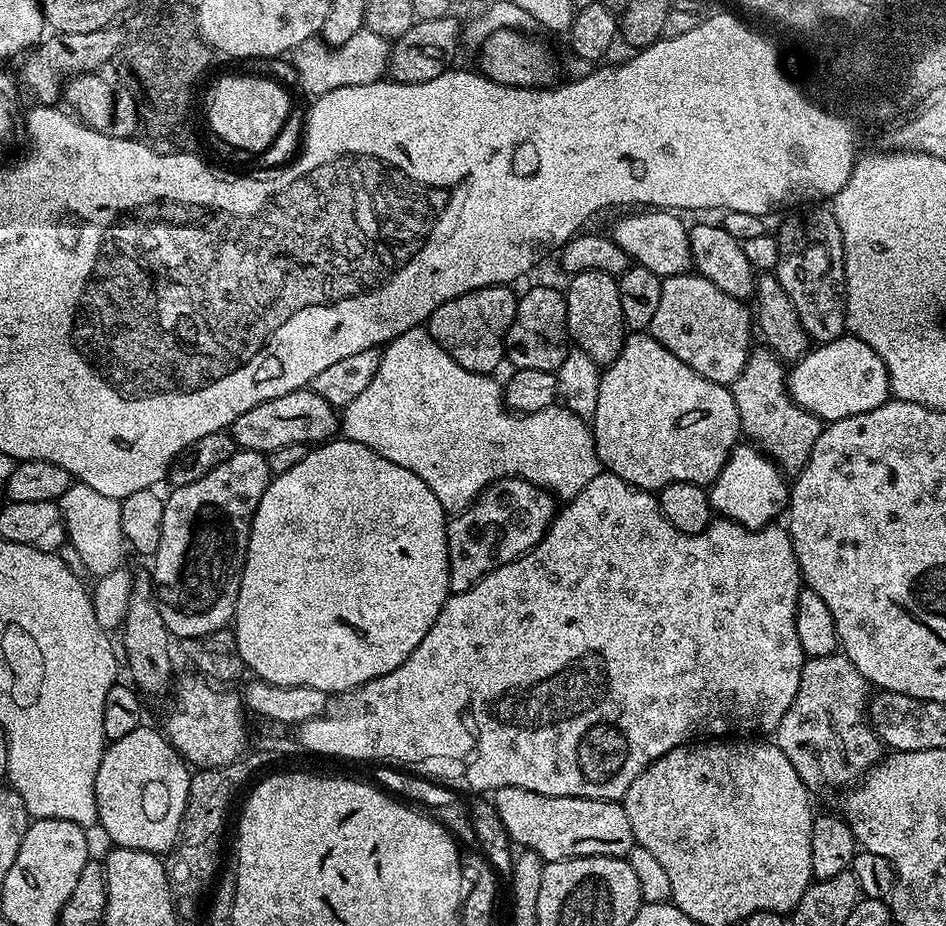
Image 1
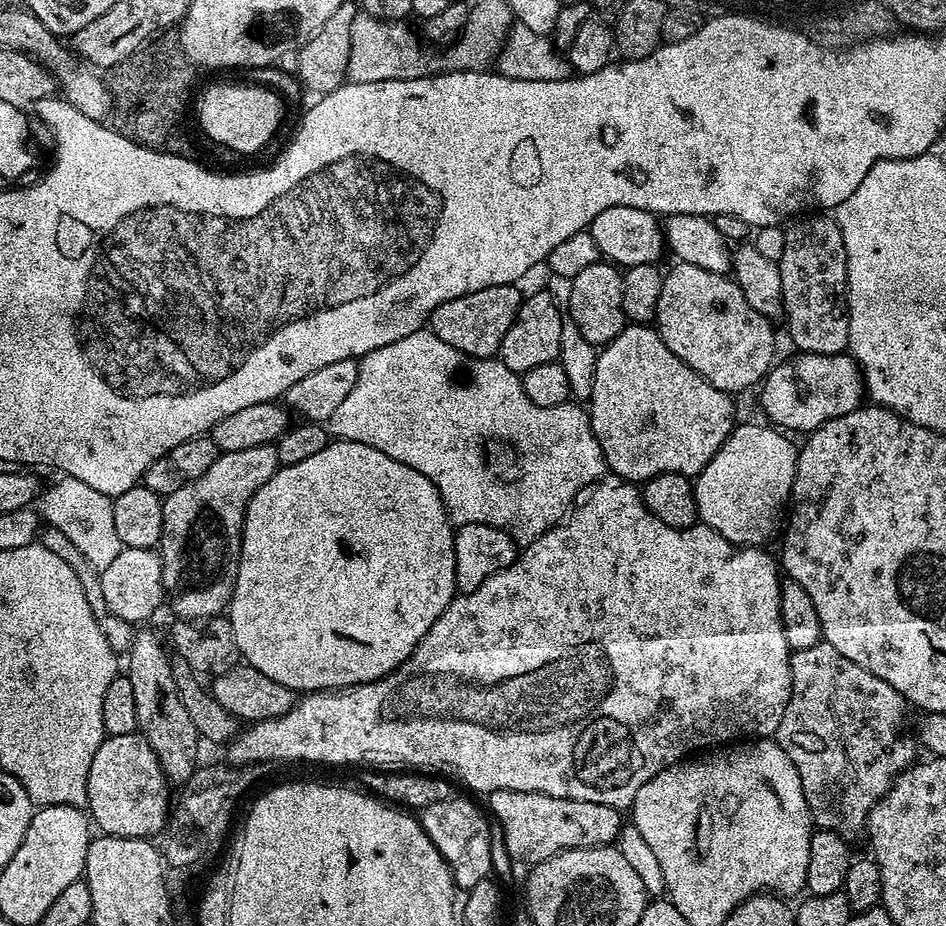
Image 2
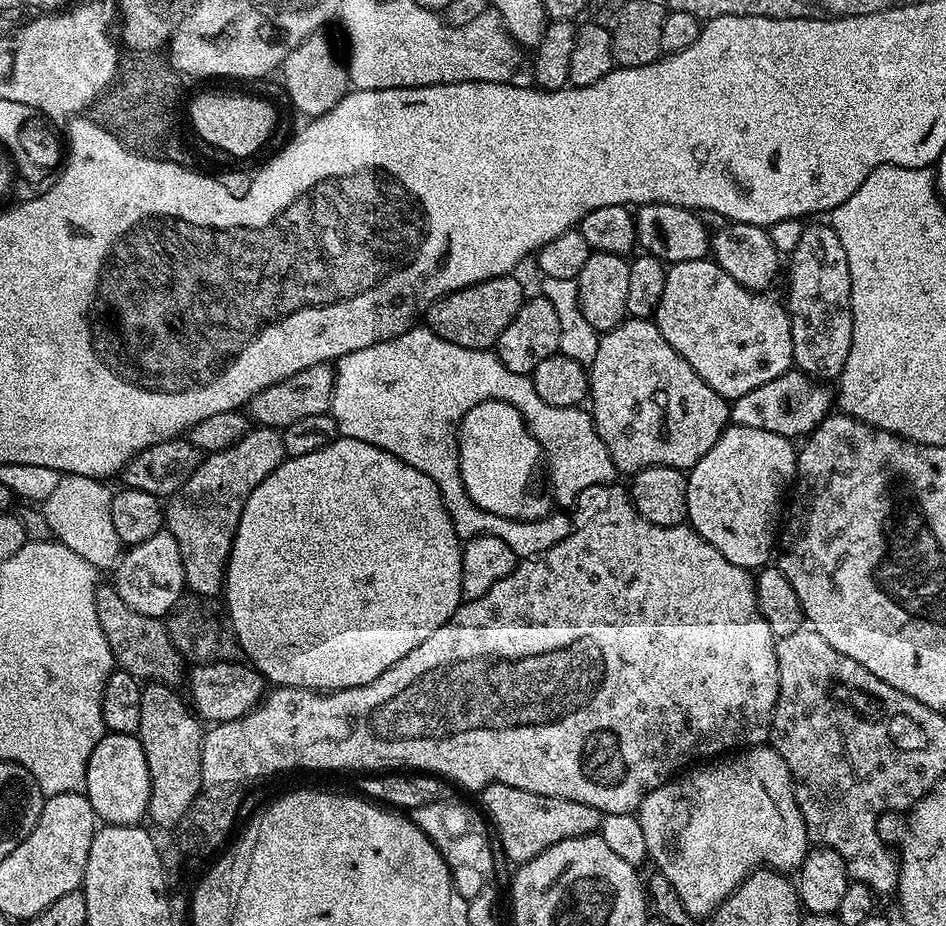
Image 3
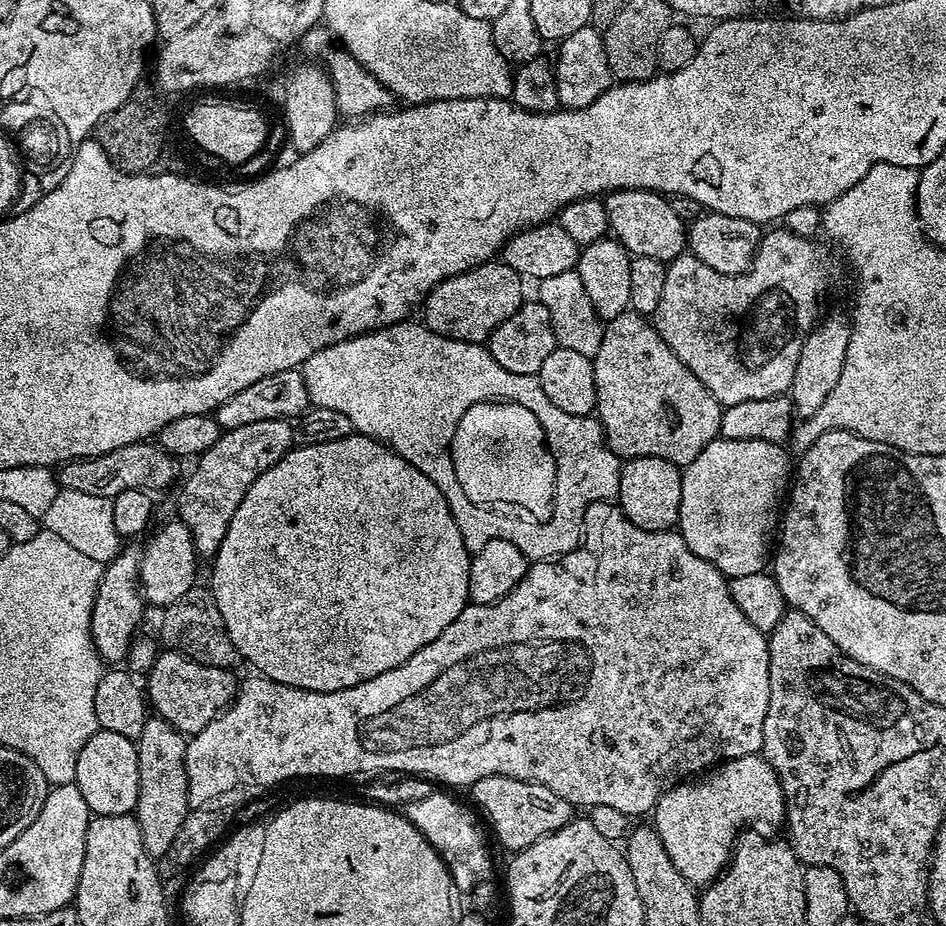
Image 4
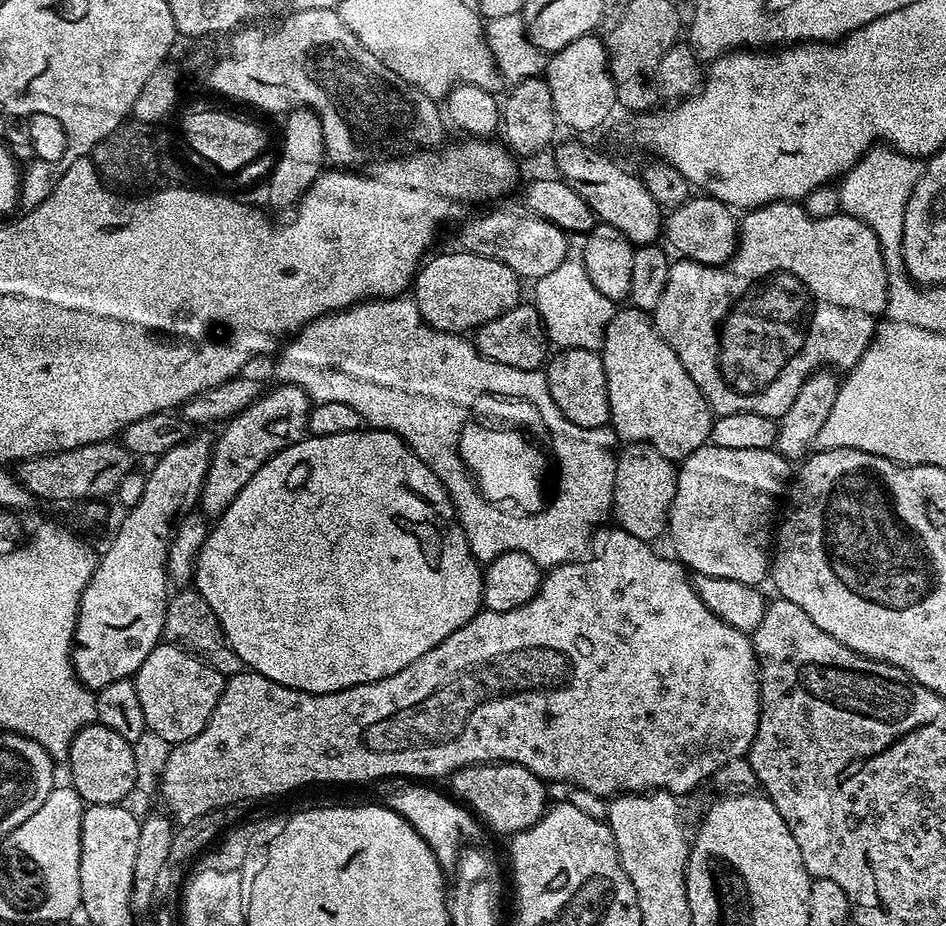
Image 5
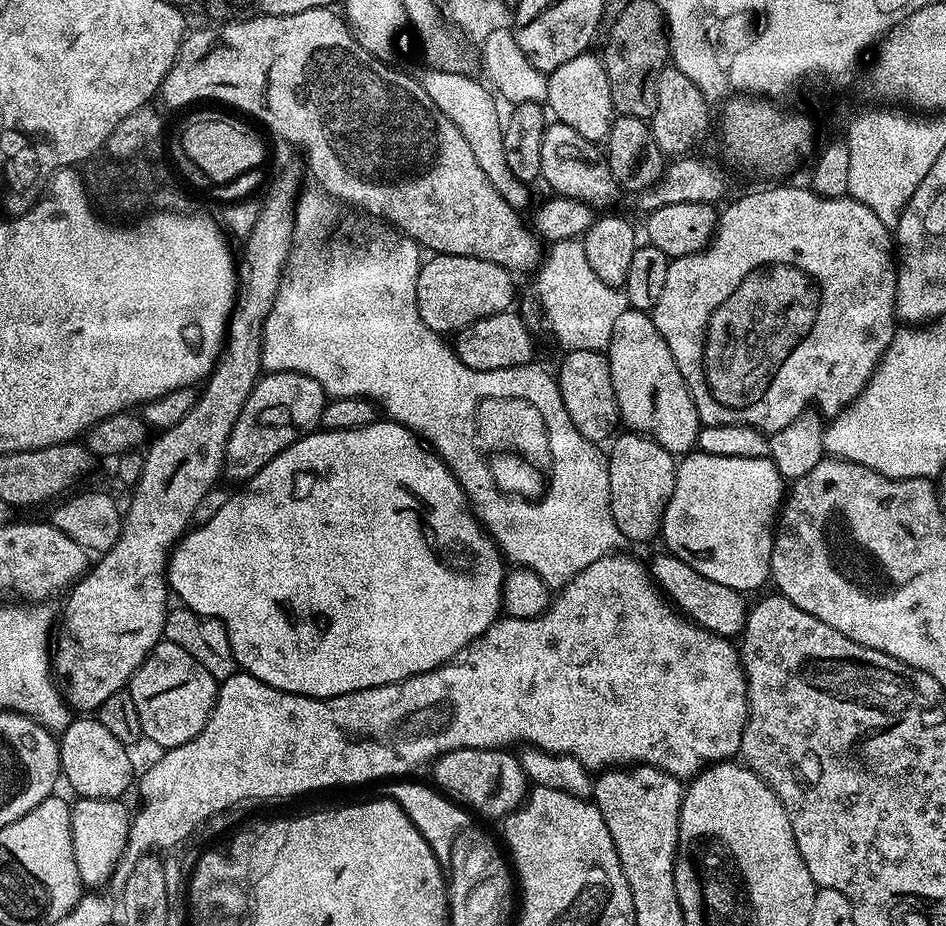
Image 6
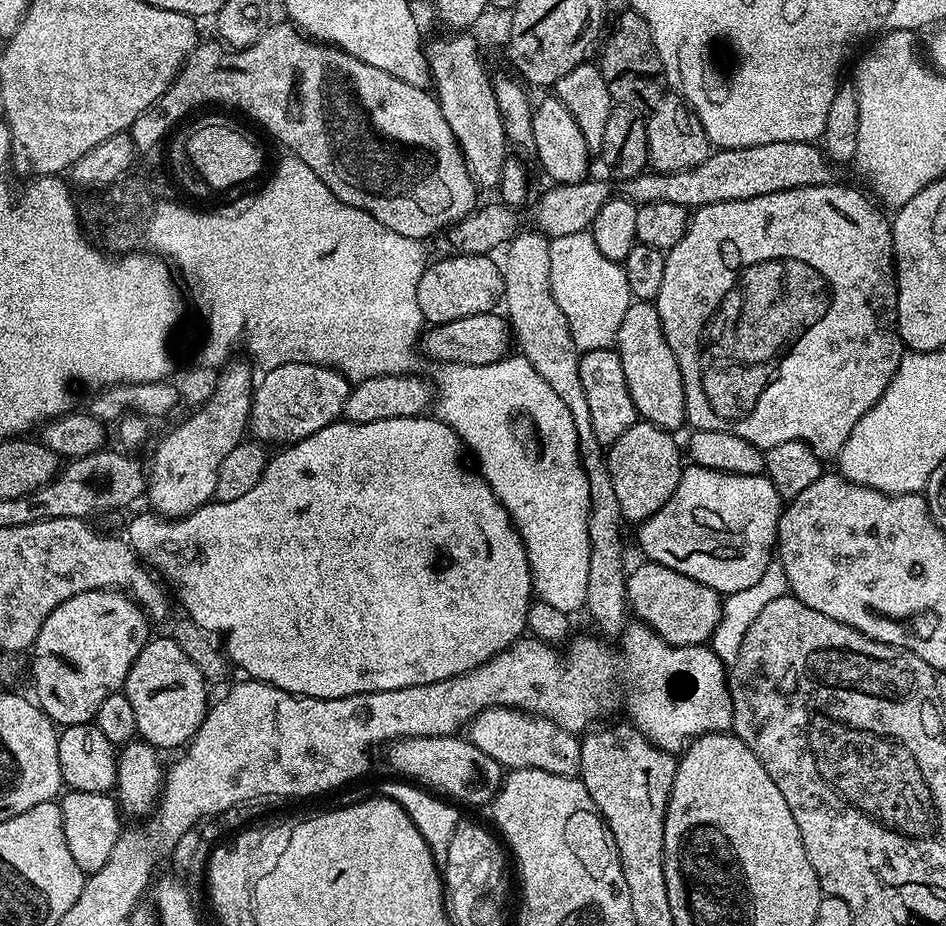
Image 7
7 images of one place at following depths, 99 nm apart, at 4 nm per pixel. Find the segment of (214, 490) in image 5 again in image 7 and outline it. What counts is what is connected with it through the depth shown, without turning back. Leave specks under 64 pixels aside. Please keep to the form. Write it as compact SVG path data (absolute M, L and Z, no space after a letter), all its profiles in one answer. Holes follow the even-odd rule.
M290 362L286 366L269 368L263 375L252 394L250 432L257 441L268 446L295 444L343 417L350 380L335 368Z

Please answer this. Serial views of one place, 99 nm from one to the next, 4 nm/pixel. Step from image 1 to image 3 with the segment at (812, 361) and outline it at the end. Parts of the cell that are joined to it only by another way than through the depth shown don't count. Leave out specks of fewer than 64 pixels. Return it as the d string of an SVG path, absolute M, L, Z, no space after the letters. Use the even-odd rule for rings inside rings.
M799 370L783 372L774 382L742 394L742 398L731 401L730 420L738 426L754 426L754 430L770 430L789 438L807 437L834 408L834 392L827 383L814 382L811 376Z

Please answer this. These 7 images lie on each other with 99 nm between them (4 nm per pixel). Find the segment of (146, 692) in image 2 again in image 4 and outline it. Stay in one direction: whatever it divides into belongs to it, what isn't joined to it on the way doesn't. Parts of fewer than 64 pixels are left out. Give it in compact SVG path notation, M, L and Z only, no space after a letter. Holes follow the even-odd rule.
M149 715L142 734L134 741L138 754L138 802L135 818L142 830L142 842L149 856L159 858L170 850L182 822L186 822L190 811L188 802L188 778L186 772L186 750L188 740L162 717Z

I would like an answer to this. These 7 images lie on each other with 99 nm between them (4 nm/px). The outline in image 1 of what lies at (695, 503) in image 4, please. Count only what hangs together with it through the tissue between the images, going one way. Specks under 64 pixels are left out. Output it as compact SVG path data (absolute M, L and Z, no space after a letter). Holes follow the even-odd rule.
M740 442L732 449L732 453L728 455L726 466L722 466L718 478L713 480L710 485L712 511L723 519L733 520L736 524L741 524L743 528L766 528L777 519L776 515L779 512L781 515L785 511L789 491L790 484L785 473L781 472L776 464L768 459L759 448L748 442Z

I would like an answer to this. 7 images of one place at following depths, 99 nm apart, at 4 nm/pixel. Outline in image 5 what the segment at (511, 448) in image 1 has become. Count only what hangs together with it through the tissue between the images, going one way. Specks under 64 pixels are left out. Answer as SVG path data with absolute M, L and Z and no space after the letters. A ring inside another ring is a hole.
M404 294L391 298L365 300L363 304L353 304L352 307L346 308L342 312L319 316L317 320L312 320L310 323L305 324L288 342L289 344L285 348L283 345L279 349L278 355L275 357L275 359L277 358L277 381L298 386L306 393L309 401L318 404L322 402L342 402L343 405L350 406L353 410L358 410L361 421L369 429L393 432L395 436L402 438L406 442L406 446L410 446L410 450L414 450L414 454L418 454L418 458L422 458L422 462L426 462L426 466L430 466L430 470L434 470L434 474L438 474L438 482L442 482L442 486L446 486L446 494L450 494L450 502L456 511L456 521L462 526L462 530L466 534L466 542L470 542L470 550L474 553L476 559L480 561L481 565L488 565L490 561L498 558L504 552L521 552L522 554L527 554L529 558L534 558L534 562L538 562L541 569L551 570L559 566L559 564L574 564L577 560L585 559L589 555L592 547L592 536L597 528L607 521L604 519L609 519L612 516L614 466L618 455L618 437L611 427L583 428L582 426L574 426L567 420L562 414L562 410L558 410L558 406L554 406L554 398L550 398L548 377L543 371L518 370L514 366L502 366L502 362L487 360L482 353L476 351L476 345L471 339L455 332L443 332L428 325L420 316L415 299L409 298ZM480 392L512 392L512 396L527 396L530 400L535 401L537 408L540 408L541 412L544 412L544 420L548 420L548 428L552 428L552 436L556 436L556 452L560 452L560 464L564 466L563 487L560 490L559 500L556 500L554 509L548 512L546 516L537 517L537 520L508 520L508 516L500 516L500 512L496 512L496 508L488 508L487 504L484 504L484 500L480 500L480 496L476 496L476 492L472 492L472 484L468 484L468 476L464 476L464 468L460 468L460 460L456 460L456 428L460 428L460 420L464 420L464 414L468 412L468 404L471 404L473 397L479 396Z

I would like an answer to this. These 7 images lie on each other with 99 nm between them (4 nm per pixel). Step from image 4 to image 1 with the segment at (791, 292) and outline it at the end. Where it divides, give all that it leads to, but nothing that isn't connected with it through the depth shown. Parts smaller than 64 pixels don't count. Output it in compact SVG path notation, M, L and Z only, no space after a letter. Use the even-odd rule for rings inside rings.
M699 274L665 276L660 285L662 298L652 319L652 337L662 342L674 358L686 362L690 370L702 374L702 378L731 386L746 366L753 347L753 313L744 309L743 301L730 298L730 294L722 294L714 282Z

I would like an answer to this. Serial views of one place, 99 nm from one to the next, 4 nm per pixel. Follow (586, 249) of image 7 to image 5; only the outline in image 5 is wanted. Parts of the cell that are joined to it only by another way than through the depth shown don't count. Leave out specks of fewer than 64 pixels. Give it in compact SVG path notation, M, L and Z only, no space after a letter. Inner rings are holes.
M569 254L546 278L535 281L531 299L544 323L544 333L557 349L577 348L600 352L604 347L606 326L610 318L618 311L617 305L604 294L599 293L586 274L584 257L580 254Z

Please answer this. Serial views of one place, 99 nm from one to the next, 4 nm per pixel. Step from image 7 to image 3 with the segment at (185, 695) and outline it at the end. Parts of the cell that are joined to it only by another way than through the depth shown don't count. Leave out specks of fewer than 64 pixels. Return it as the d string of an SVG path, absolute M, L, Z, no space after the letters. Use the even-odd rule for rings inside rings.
M223 660L213 664L197 664L187 673L186 696L193 713L201 721L209 725L234 722L234 718L243 718L261 704L266 695L264 675L256 671L251 663L240 663L236 660Z

